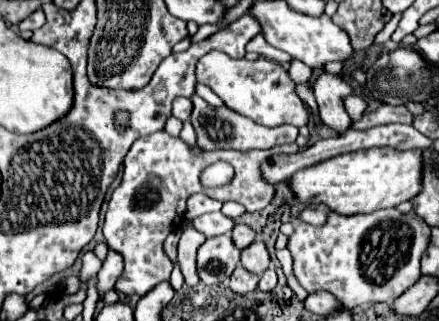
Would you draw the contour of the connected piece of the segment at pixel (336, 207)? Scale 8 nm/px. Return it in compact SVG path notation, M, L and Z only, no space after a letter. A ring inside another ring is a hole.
M374 147L366 151L354 151L344 153L332 159L326 159L318 165L312 165L308 169L300 169L292 179L288 179L288 187L292 195L302 205L326 205L330 211L338 215L354 215L354 213L372 213L386 207L396 207L402 201L410 201L422 187L420 175L422 175L422 149L412 151L396 151L392 147Z

